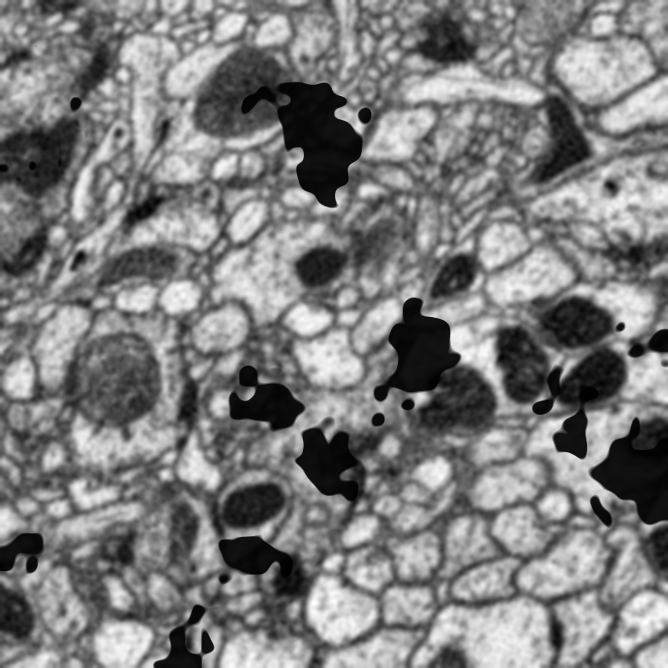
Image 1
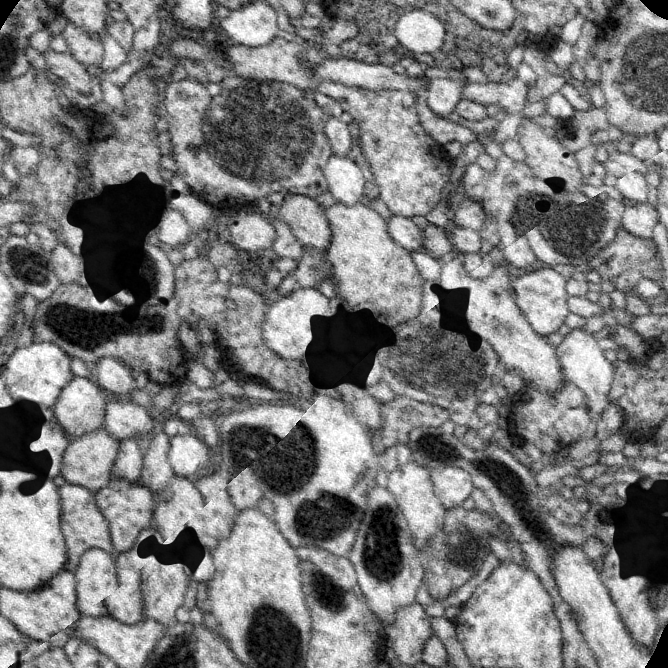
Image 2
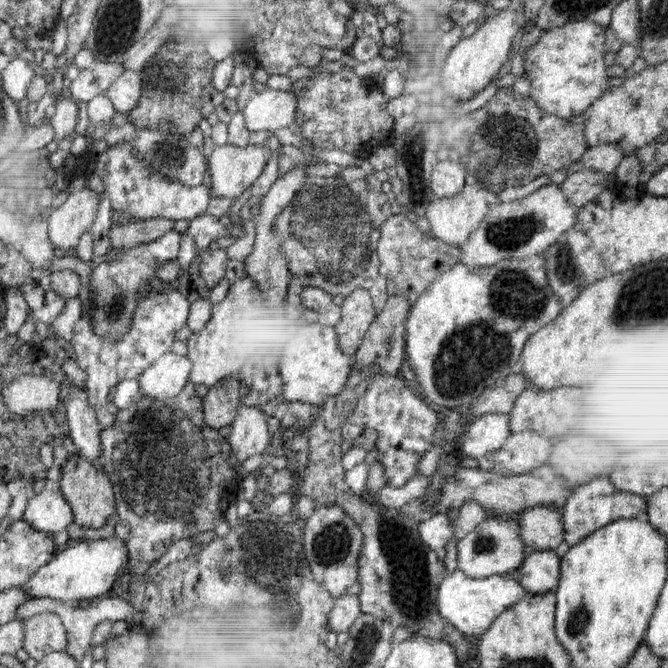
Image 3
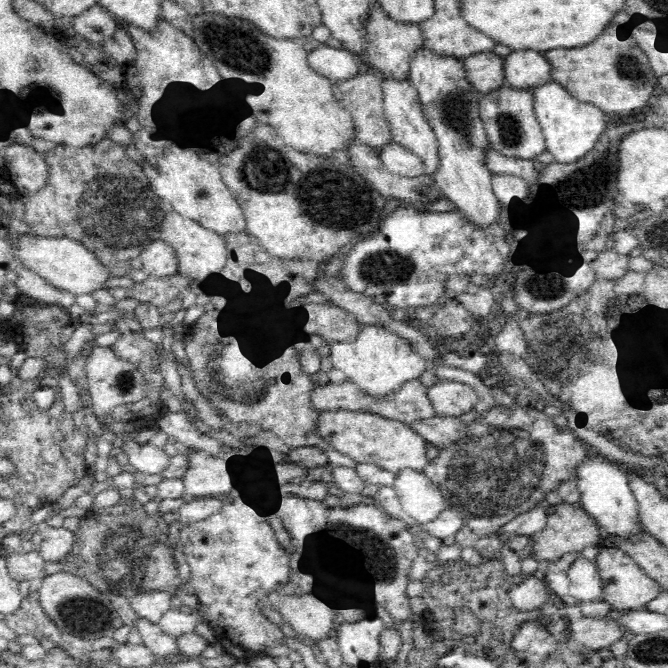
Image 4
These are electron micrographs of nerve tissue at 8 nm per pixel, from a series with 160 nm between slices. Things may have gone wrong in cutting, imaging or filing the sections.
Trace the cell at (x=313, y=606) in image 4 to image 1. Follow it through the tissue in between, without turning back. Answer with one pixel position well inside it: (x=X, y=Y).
(x=186, y=75)

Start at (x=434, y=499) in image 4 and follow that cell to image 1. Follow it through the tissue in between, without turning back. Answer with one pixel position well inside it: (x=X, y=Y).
(x=179, y=297)

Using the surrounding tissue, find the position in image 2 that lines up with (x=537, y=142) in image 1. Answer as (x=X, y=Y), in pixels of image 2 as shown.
(x=558, y=507)

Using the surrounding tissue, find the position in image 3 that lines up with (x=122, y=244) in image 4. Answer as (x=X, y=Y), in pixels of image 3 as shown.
(x=471, y=149)

